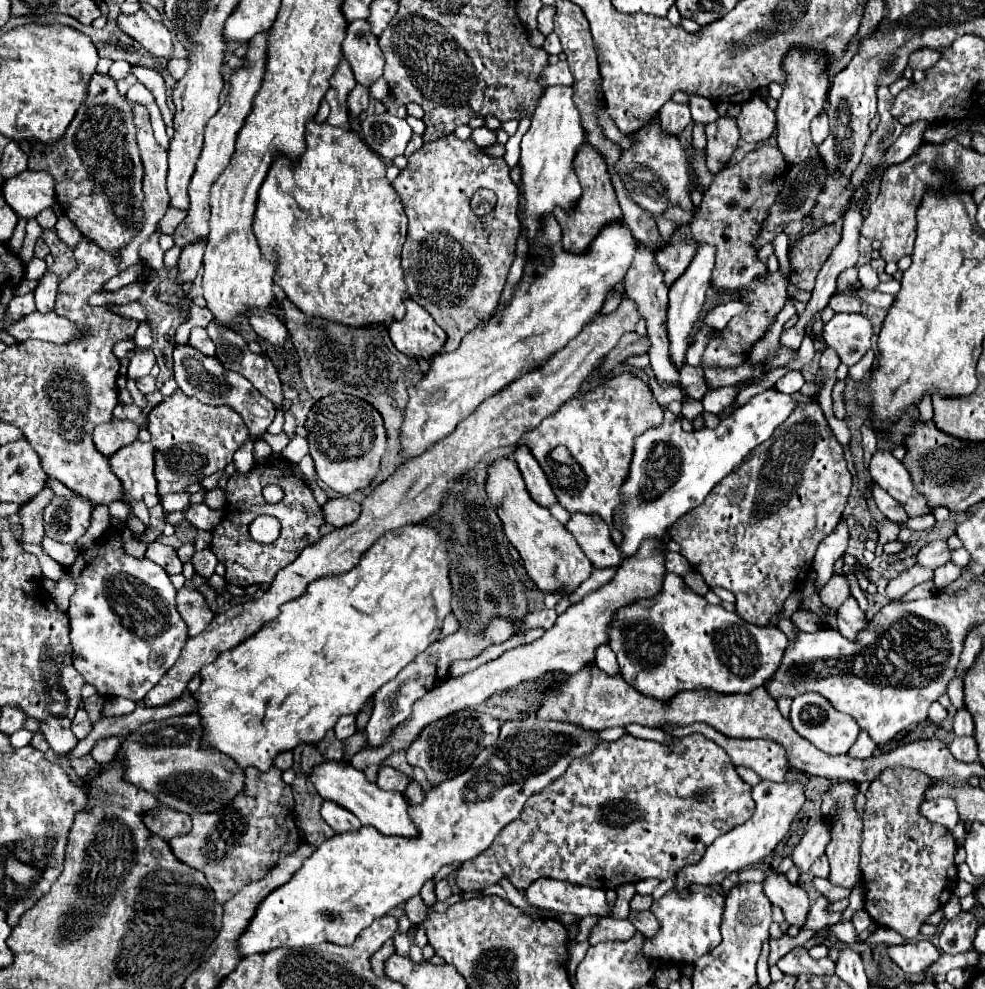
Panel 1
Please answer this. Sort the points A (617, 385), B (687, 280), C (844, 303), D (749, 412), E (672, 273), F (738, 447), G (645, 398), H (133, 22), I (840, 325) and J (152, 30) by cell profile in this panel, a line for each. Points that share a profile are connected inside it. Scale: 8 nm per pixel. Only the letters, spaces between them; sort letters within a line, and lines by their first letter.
A G
B
C
D F
E
H J
I

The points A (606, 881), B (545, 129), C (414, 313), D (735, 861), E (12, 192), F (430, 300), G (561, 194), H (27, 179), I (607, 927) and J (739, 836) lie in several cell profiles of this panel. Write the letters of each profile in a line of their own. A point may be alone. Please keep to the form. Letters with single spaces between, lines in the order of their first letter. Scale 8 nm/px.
A
B G
C
D J
E H
F
I

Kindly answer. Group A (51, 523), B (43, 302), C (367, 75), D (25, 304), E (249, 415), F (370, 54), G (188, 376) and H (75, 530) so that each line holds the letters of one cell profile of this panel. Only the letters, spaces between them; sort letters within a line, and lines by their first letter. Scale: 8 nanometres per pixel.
A H
B
C F
D
E G

